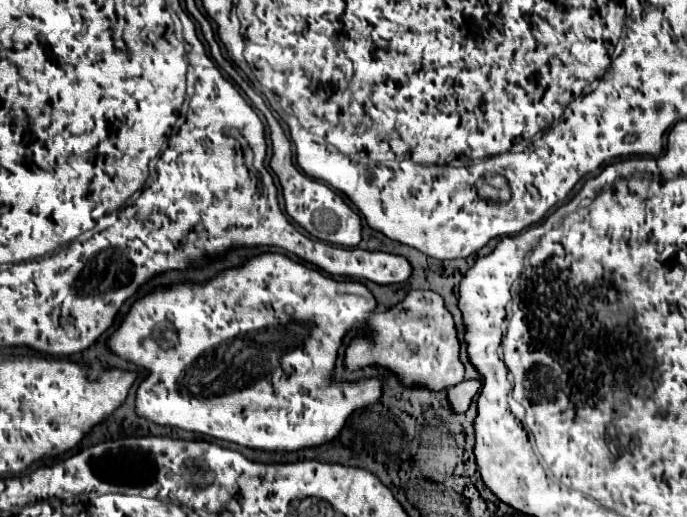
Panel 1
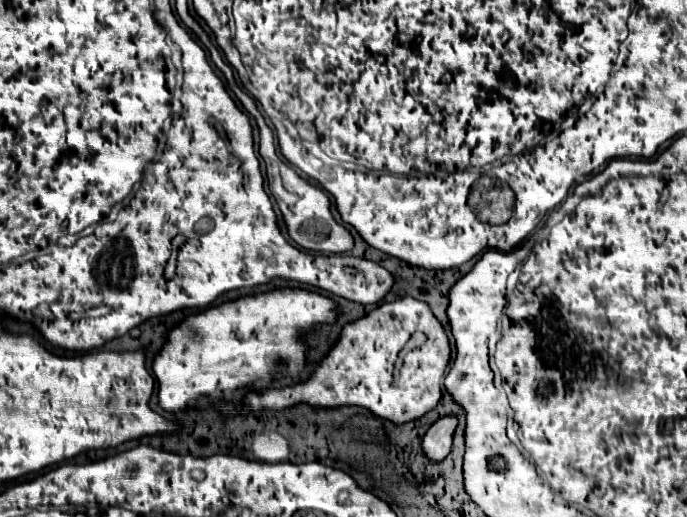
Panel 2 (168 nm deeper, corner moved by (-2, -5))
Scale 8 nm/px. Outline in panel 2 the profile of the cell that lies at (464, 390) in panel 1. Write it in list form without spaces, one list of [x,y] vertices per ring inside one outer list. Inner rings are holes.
[[[444,416],[428,428],[426,436],[422,438],[422,452],[426,460],[442,462],[450,454],[454,428],[456,428],[454,416]]]

